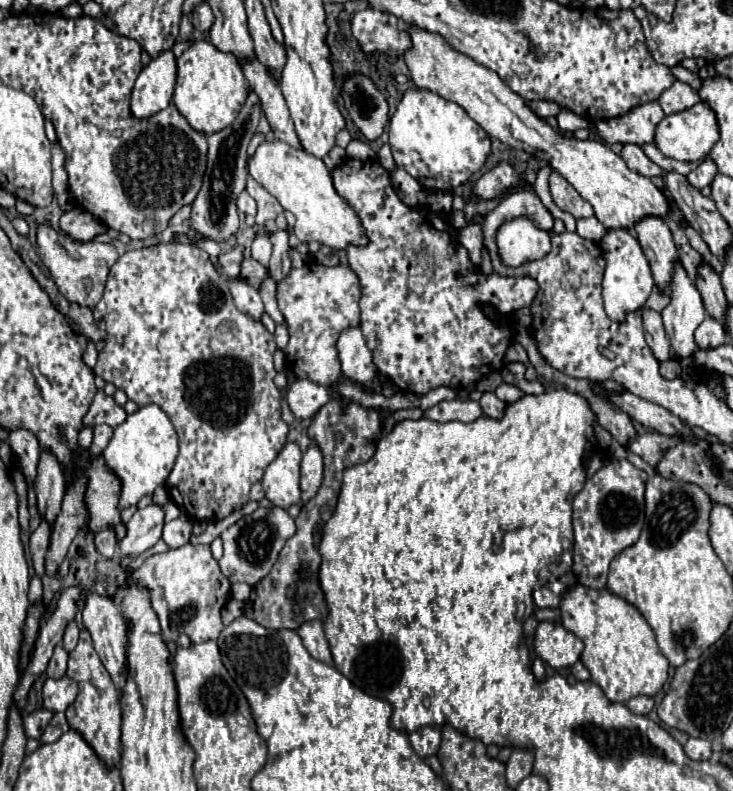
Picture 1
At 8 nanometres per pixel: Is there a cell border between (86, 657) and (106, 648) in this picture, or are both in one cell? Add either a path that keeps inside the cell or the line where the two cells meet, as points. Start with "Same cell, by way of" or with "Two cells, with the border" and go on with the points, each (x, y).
Two cells, with the border (85, 629), (91, 634), (93, 647), (101, 658), (105, 669), (111, 675), (115, 687), (120, 690)

